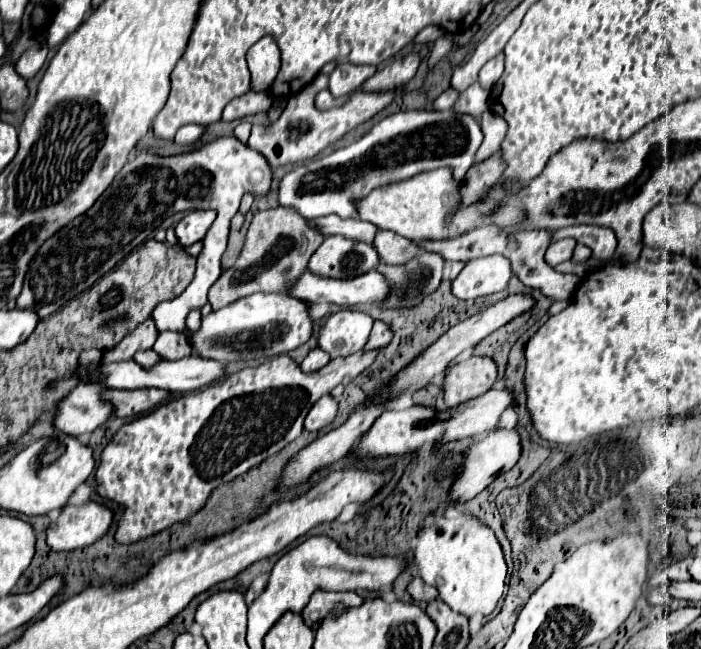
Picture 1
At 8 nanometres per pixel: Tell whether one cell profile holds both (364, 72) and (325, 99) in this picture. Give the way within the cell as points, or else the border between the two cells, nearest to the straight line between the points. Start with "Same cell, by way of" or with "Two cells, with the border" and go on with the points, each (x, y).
Two cells, with the border (327, 88), (330, 90), (330, 93), (332, 93), (332, 95), (335, 98), (340, 98), (346, 96), (347, 94), (351, 94)

